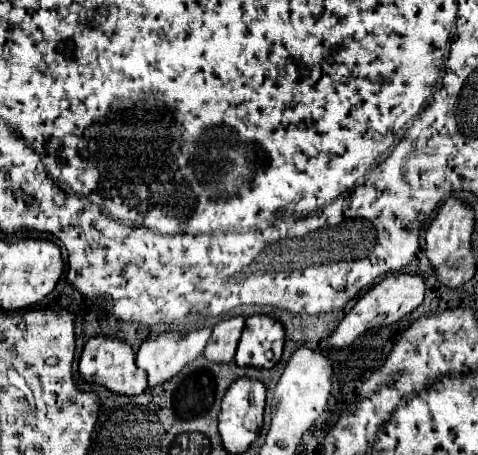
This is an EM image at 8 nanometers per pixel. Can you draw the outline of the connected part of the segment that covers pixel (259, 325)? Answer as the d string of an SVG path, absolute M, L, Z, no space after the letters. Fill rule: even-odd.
M250 316L242 330L236 352L236 366L246 368L274 368L280 362L284 346L284 328L268 316Z

